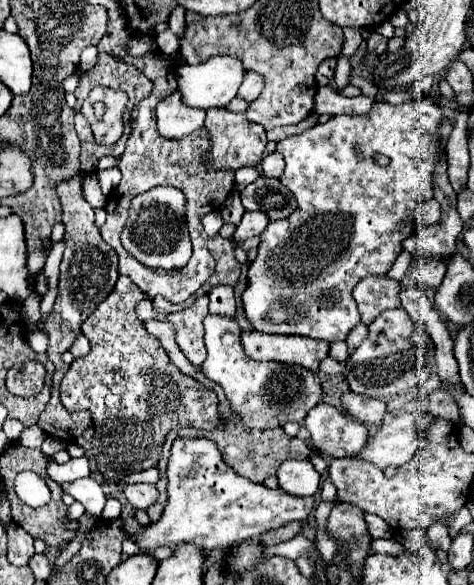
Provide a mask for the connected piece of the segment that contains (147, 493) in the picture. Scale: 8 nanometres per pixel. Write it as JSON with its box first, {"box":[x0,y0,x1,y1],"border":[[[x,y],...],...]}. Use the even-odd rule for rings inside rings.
{"box":[125,484,159,510],"border":[[[129,484],[125,486],[125,498],[129,500],[129,504],[139,510],[147,510],[151,504],[157,502],[159,498],[159,492],[153,484]]]}

